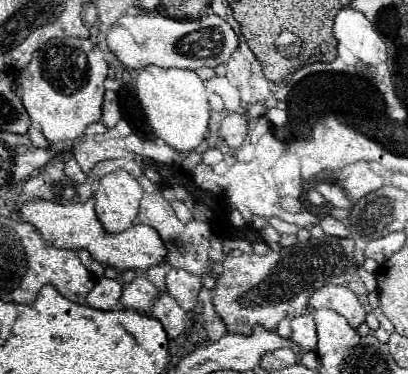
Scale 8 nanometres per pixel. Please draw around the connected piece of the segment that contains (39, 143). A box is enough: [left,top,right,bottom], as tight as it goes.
[27,123,47,147]

